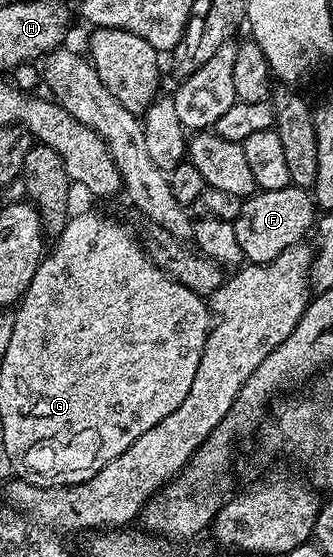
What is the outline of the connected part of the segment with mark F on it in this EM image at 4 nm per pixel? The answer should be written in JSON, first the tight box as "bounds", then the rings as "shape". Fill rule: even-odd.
{"bounds":[233,185,315,263],"shape":[[[292,185],[283,189],[271,189],[270,191],[258,190],[242,202],[239,209],[239,217],[233,220],[233,228],[235,229],[235,238],[238,239],[239,245],[243,249],[245,259],[249,263],[270,263],[275,261],[275,257],[279,257],[279,253],[283,253],[283,249],[287,249],[291,245],[302,242],[306,238],[305,234],[310,234],[311,228],[315,223],[315,200],[306,188],[294,187]]]}

